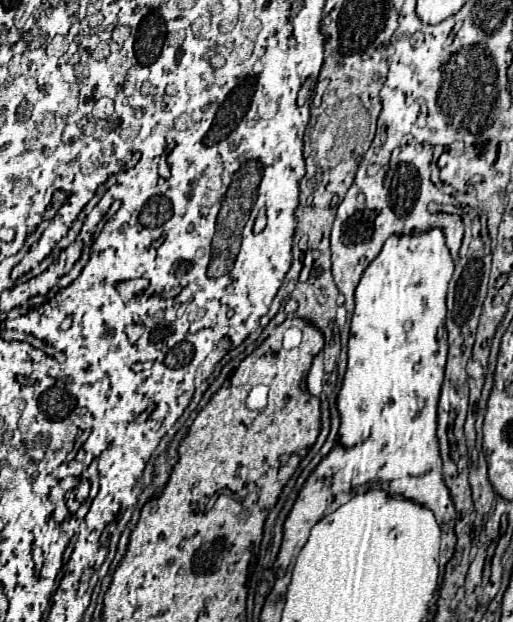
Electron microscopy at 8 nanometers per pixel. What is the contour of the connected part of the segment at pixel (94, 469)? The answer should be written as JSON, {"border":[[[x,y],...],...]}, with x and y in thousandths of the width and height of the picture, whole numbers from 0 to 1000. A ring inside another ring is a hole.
{"border":[[[185,736],[175,749],[162,759],[156,765],[158,770],[173,770],[177,777],[177,786],[173,793],[172,807],[166,810],[175,810],[179,802],[189,796],[193,789],[193,759],[191,759],[191,736]]]}

